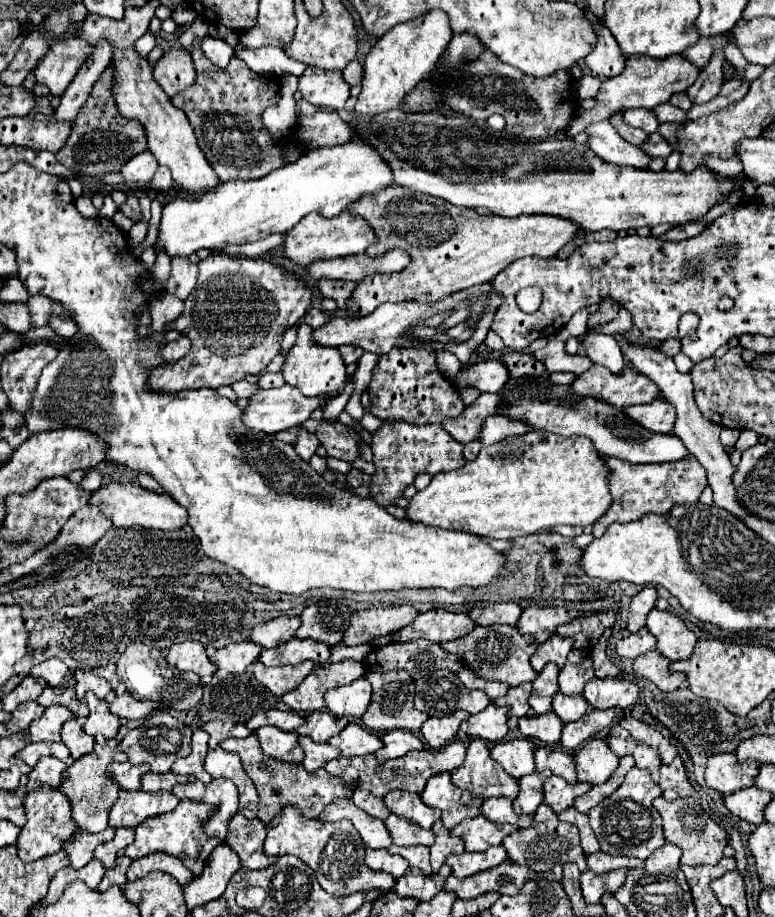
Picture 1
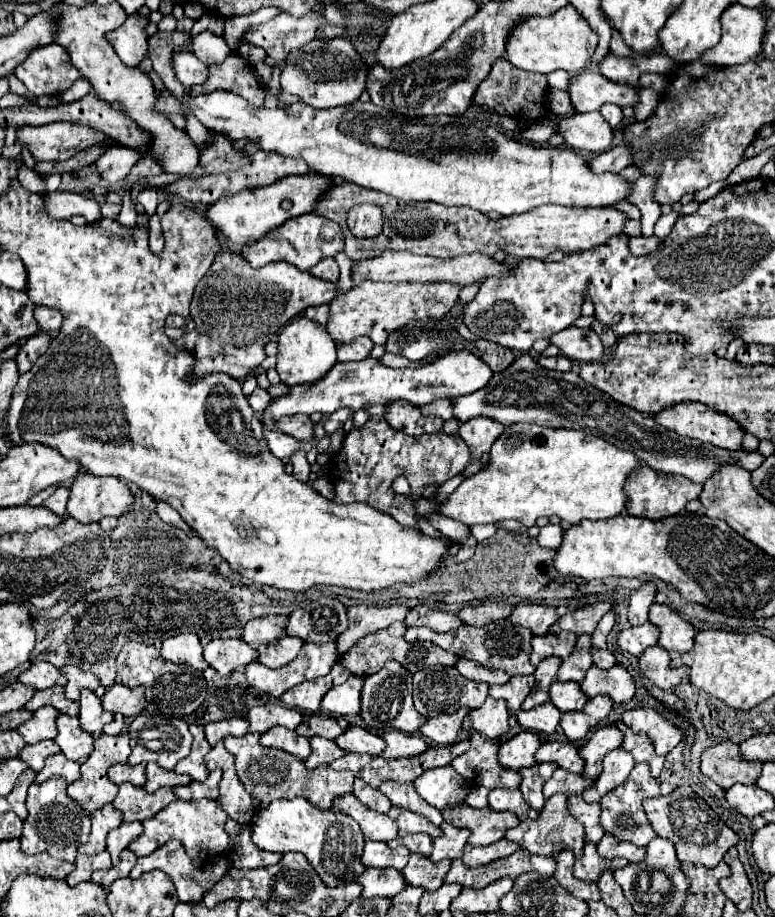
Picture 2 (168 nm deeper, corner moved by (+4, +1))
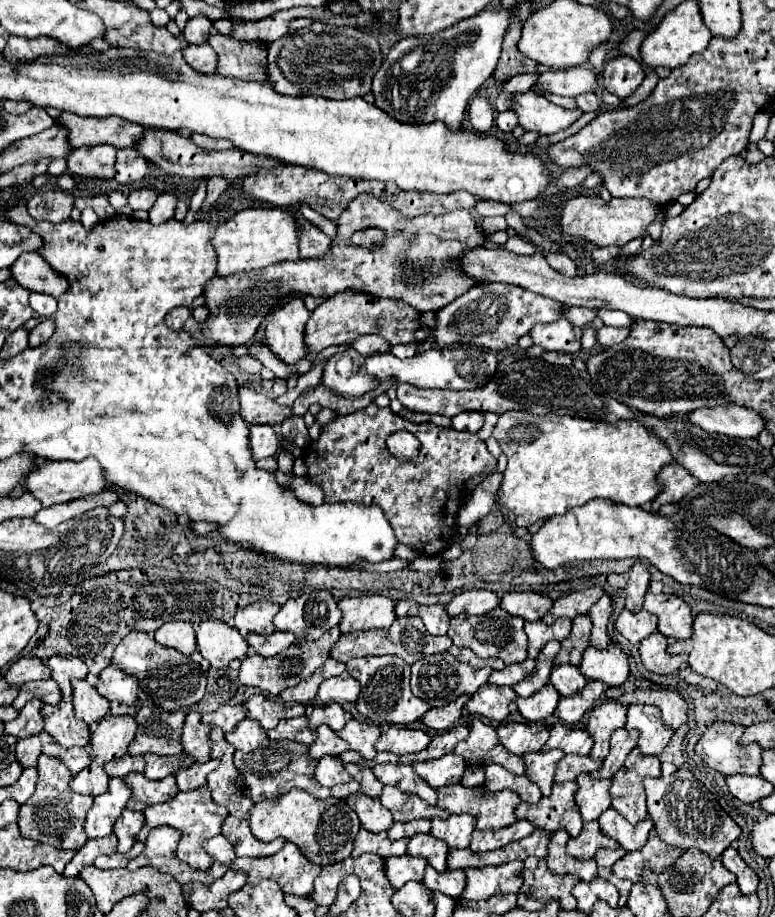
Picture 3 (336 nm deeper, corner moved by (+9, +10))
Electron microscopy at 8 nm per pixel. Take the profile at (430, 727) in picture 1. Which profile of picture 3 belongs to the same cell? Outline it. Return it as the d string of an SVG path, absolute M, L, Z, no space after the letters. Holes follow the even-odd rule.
M460 696L456 702L450 702L450 704L442 706L442 708L430 708L430 710L422 716L422 722L424 722L428 728L436 730L436 732L446 732L446 730L450 730L450 728L456 724L456 720L462 716L462 708L464 708L464 702L466 702L466 700L468 700L466 696Z

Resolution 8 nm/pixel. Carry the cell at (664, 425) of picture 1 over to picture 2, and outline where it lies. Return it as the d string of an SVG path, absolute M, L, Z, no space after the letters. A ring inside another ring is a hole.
M681 403L673 405L657 417L667 429L681 433L685 437L695 437L699 441L709 441L723 449L741 449L745 429L725 413L713 411L701 403Z

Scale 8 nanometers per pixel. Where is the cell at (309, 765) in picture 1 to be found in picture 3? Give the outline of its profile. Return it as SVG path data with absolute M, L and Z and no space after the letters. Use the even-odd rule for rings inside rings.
M320 726L316 728L316 742L310 746L310 756L312 758L322 758L326 754L332 754L332 756L338 756L342 754L344 750L348 750L348 744L336 736L334 730L330 730L328 726Z

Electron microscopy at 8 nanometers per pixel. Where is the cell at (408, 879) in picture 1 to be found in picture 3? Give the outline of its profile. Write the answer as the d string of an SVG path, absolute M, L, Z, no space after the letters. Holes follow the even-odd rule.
M416 834L408 842L408 854L410 856L424 856L426 862L436 870L444 872L446 870L446 856L448 856L448 846L442 840L432 838L430 834Z

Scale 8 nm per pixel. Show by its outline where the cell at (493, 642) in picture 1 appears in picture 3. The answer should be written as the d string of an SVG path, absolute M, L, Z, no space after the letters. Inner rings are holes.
M502 608L492 610L490 614L484 616L468 616L468 614L458 614L450 620L450 630L448 636L456 646L470 648L476 652L480 658L500 658L504 664L514 664L514 662L524 662L528 658L526 654L526 634L524 634L524 620L514 618Z

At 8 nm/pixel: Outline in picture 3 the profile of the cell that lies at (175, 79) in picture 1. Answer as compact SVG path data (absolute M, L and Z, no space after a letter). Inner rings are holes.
M200 44L200 46L188 46L182 50L184 60L202 74L214 74L216 70L216 52L208 46L208 44Z

